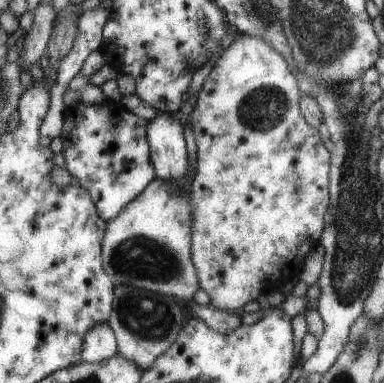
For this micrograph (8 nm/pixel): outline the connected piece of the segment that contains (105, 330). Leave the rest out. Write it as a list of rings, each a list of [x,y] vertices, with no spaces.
[[[100,323],[88,330],[82,349],[83,360],[89,363],[100,362],[119,352],[116,333],[110,323]]]

